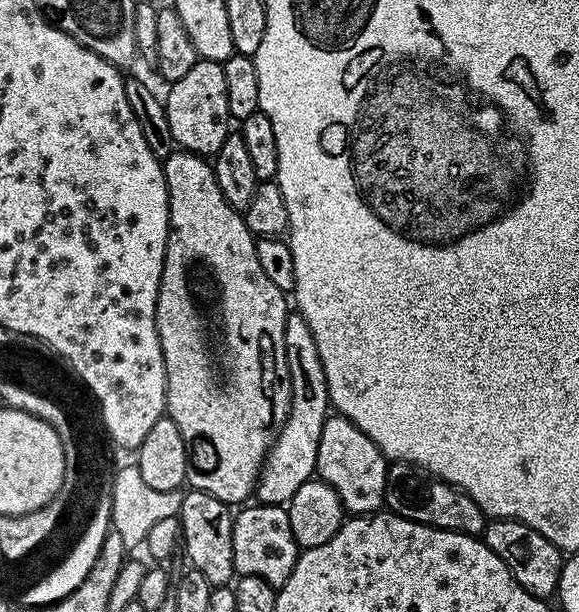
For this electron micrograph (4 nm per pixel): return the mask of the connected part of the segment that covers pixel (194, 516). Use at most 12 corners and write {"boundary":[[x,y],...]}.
{"boundary":[[189,489],[182,548],[211,588],[236,576],[231,507]]}

